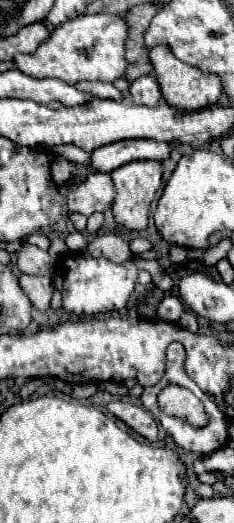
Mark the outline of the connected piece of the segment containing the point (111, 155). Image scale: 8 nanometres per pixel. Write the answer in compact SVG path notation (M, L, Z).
M130 139L116 141L98 147L92 153L92 167L102 173L110 173L130 161L164 161L176 149L176 143L162 143L154 139Z

